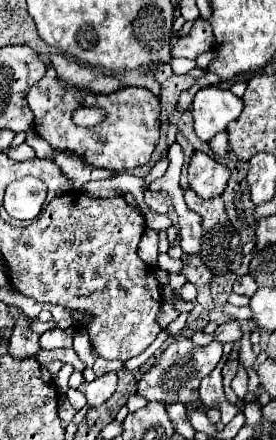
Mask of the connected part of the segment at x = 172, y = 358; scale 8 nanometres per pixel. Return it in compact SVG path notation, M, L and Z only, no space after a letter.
M176 339L172 345L166 347L158 363L148 373L144 373L136 393L148 401L158 401L158 403L184 403L184 405L194 403L198 411L206 413L206 405L200 399L198 387L200 387L200 381L206 375L210 375L210 371L218 365L220 357L222 357L222 343L218 341L206 347L196 347L190 339Z

